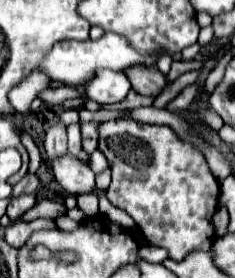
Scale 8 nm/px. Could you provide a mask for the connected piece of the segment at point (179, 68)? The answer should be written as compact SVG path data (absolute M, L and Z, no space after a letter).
M192 60L192 62L174 62L172 64L172 70L168 72L168 82L174 82L176 76L188 72L188 70L196 70L196 68L202 68L204 64L200 60Z

